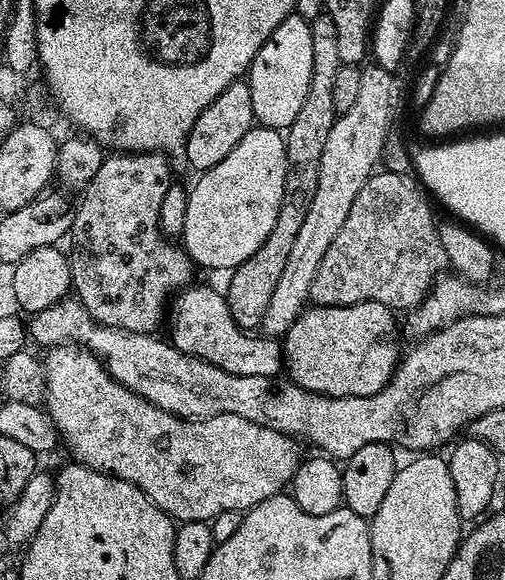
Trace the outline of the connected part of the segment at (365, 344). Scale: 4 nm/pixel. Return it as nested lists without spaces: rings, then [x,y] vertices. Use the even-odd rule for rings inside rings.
[[[375,301],[304,308],[289,322],[290,330],[281,338],[282,359],[289,380],[309,393],[325,393],[327,397],[376,395],[400,364],[400,321],[394,317],[397,317],[395,310]]]

